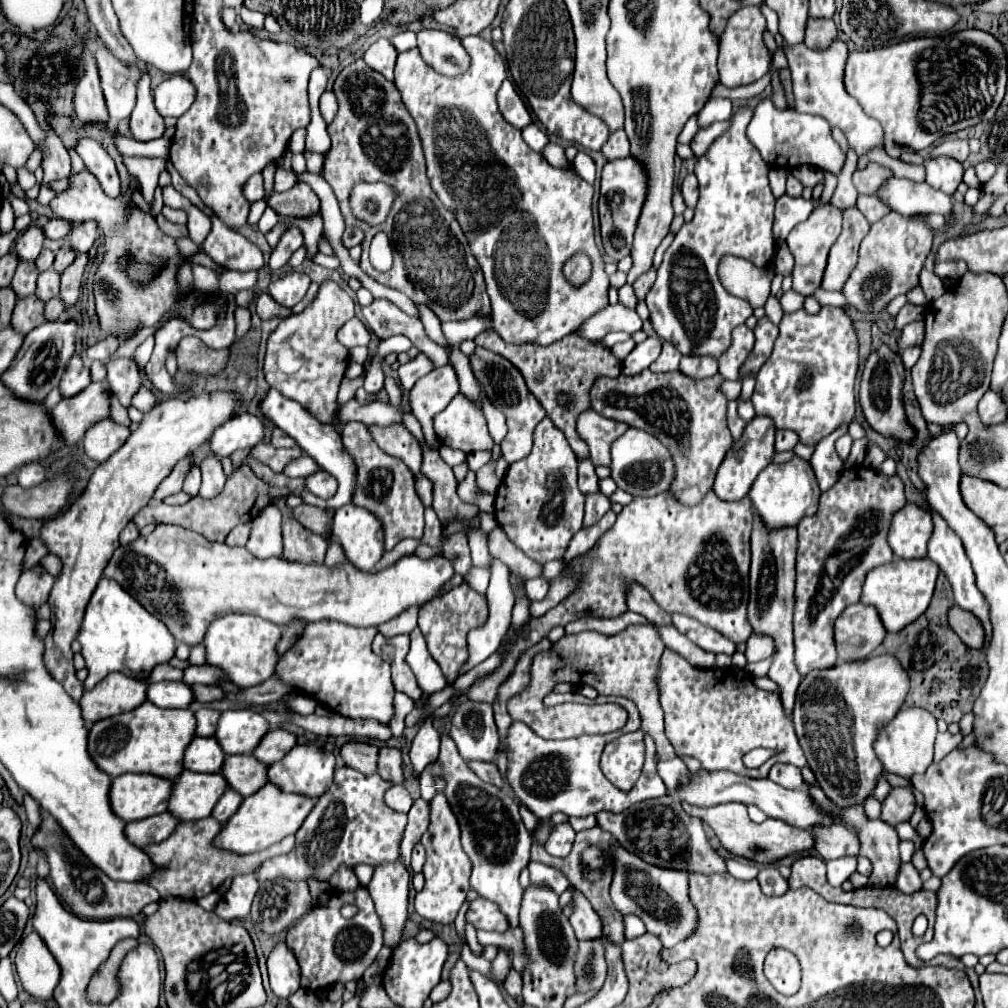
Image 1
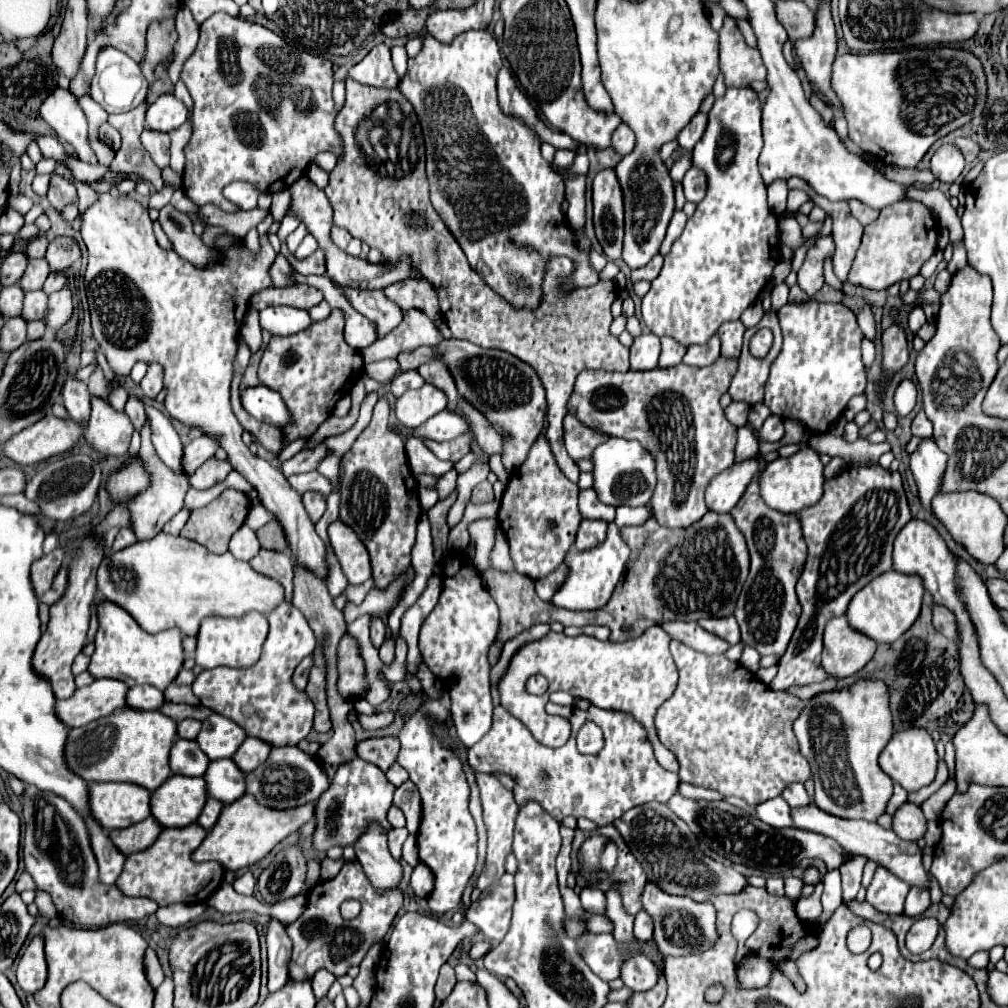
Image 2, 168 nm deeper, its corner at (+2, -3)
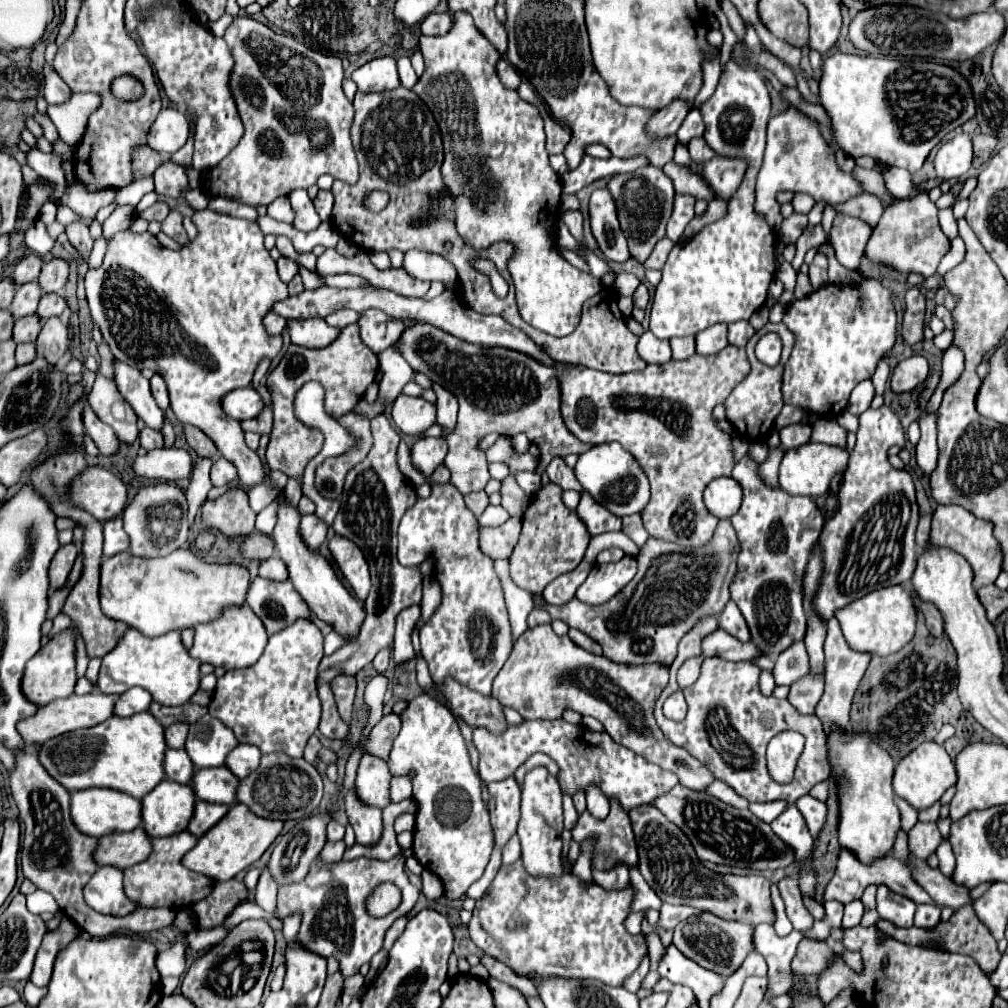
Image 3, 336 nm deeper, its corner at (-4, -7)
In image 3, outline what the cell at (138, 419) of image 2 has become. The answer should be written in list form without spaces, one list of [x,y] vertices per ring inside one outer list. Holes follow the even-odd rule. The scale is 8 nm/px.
[[[143,429],[141,435],[139,435],[139,439],[141,439],[141,447],[145,447],[147,451],[163,447],[163,435],[155,433],[153,429]]]

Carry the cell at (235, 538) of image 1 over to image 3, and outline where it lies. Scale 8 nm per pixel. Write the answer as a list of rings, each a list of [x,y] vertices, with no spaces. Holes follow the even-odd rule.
[[[271,557],[265,561],[259,561],[259,575],[267,577],[271,581],[285,581],[287,579],[287,567],[279,557]]]

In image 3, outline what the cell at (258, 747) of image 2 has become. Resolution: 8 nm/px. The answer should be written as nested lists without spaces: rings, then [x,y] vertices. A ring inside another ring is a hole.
[[[239,745],[235,747],[225,761],[225,767],[239,779],[251,775],[259,767],[261,751],[255,745]]]

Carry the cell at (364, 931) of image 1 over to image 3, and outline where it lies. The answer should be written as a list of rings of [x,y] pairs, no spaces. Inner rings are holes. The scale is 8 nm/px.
[[[397,855],[387,861],[379,859],[367,859],[359,857],[353,861],[337,861],[337,863],[325,863],[321,859],[315,859],[311,863],[311,875],[307,875],[299,885],[281,885],[277,893],[277,909],[275,913],[267,913],[259,909],[253,903],[241,903],[229,917],[223,926],[233,930],[241,921],[249,917],[263,917],[263,919],[285,919],[293,913],[301,913],[301,931],[299,941],[313,953],[323,957],[337,957],[341,963],[341,973],[345,977],[359,971],[363,963],[369,963],[371,957],[383,947],[383,939],[387,929],[393,925],[393,921],[401,915],[407,915],[413,905],[417,903],[421,891],[413,887],[405,873],[405,857]],[[383,881],[395,883],[401,893],[403,901],[401,905],[385,915],[385,917],[371,917],[365,913],[365,897]]]

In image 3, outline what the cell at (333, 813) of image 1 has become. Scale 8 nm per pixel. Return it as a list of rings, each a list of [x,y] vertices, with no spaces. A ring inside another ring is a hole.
[[[365,753],[359,763],[355,779],[355,789],[359,799],[367,805],[383,809],[385,805],[389,805],[389,781],[391,773],[387,763],[371,753]]]

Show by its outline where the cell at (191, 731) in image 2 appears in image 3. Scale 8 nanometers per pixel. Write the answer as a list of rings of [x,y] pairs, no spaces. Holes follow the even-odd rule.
[[[173,723],[173,725],[169,725],[165,729],[167,747],[181,749],[185,745],[185,739],[187,739],[187,729],[189,729],[189,725],[185,725],[185,723]]]

